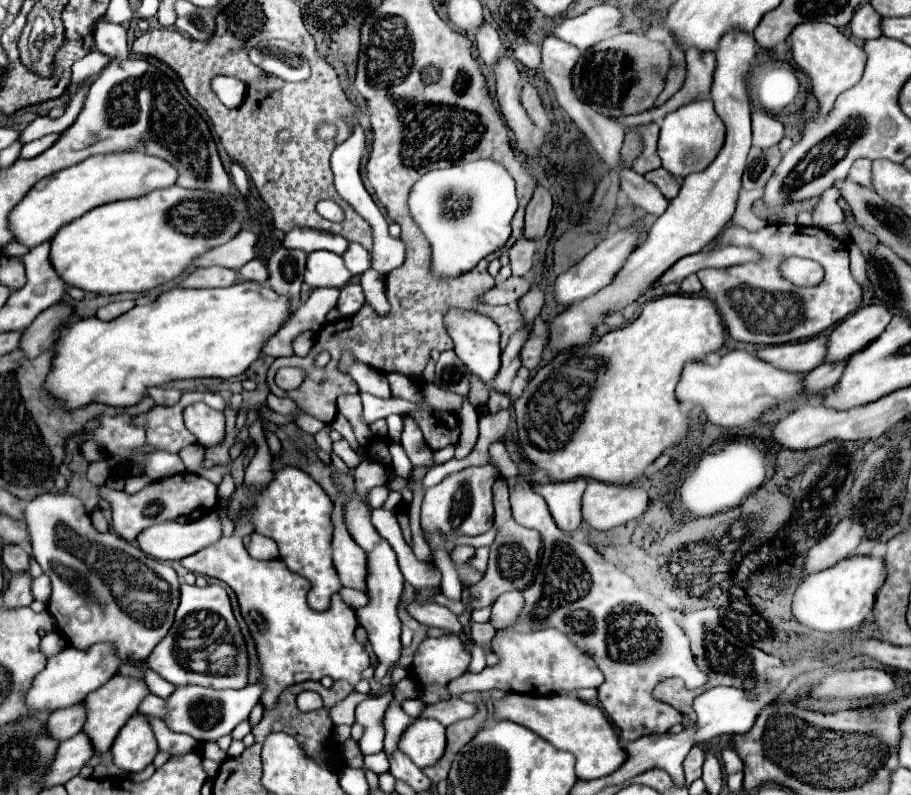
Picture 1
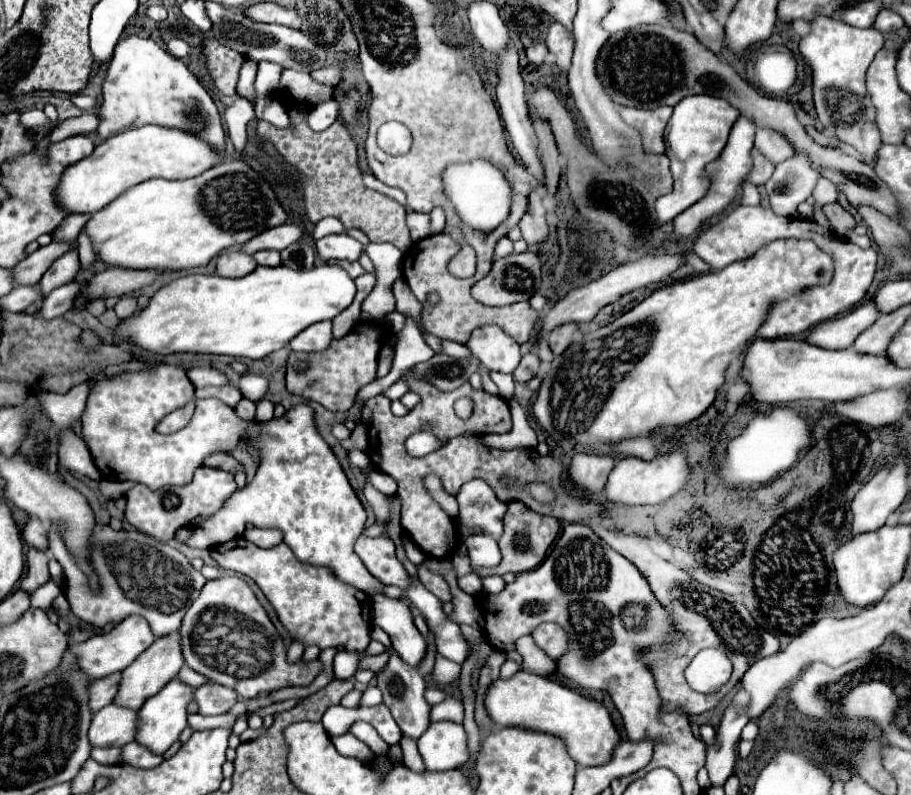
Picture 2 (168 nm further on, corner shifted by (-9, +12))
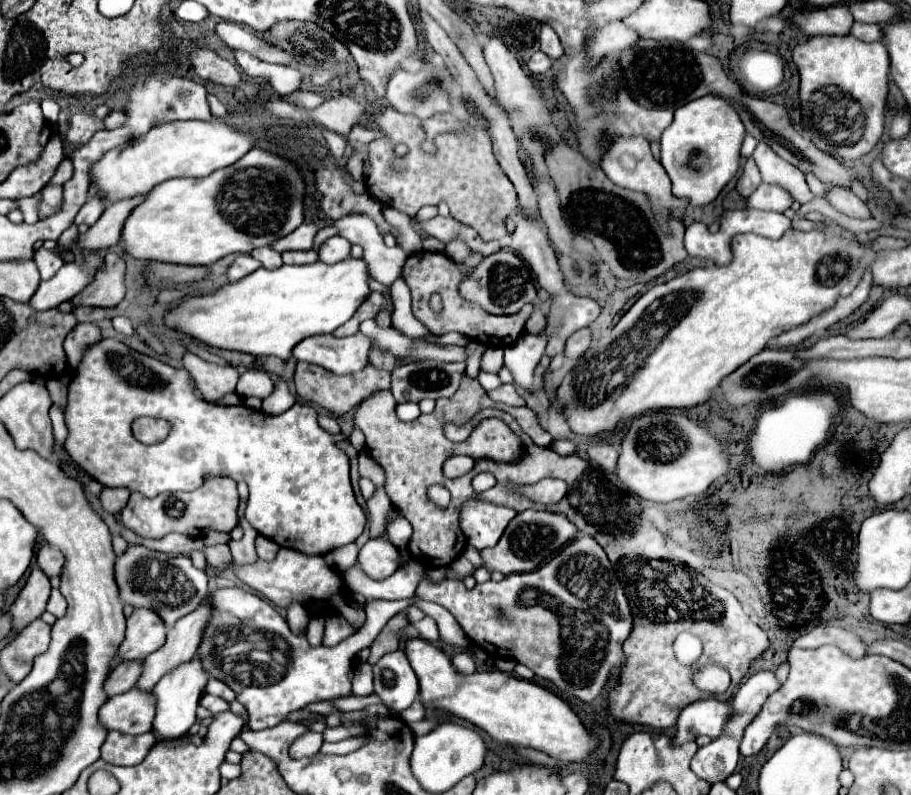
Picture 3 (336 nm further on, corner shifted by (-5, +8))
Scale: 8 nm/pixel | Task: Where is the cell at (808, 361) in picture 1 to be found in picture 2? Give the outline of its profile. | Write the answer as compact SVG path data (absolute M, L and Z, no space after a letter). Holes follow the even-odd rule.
M869 299L863 305L855 307L853 311L817 325L807 335L807 341L825 349L849 349L857 335L869 329L881 315L883 313L877 309L875 301Z

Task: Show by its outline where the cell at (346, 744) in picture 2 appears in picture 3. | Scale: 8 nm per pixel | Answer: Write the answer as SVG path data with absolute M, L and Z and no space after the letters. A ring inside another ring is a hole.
M305 733L303 737L299 737L291 749L289 749L289 755L293 759L299 759L299 757L307 757L311 755L311 751L317 751L323 743L323 735L321 733Z

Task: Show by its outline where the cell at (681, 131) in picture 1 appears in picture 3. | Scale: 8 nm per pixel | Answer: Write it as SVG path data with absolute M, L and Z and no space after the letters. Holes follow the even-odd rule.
M705 95L701 99L681 105L675 111L673 123L661 135L661 165L665 167L673 183L673 195L679 199L687 199L689 207L701 207L711 203L739 169L739 149L741 149L743 137L745 137L745 127L737 111L729 107L725 99L715 95Z

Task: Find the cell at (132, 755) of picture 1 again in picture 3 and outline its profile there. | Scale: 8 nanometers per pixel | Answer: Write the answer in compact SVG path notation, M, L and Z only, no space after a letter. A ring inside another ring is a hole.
M195 657L189 663L173 669L171 673L167 673L155 687L153 687L153 697L155 697L155 721L153 721L153 731L161 737L161 739L179 739L183 737L189 727L195 723L195 709L199 705L199 699L203 695L205 683L207 683L209 675L205 675L201 661Z

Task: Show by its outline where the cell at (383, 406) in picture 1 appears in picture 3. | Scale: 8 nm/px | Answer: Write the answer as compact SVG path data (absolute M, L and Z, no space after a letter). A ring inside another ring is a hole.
M447 333L441 336L433 336L428 335L427 337L423 337L425 341L429 341L439 345L458 345L458 346L466 346L469 343L469 338L465 337L459 333Z

